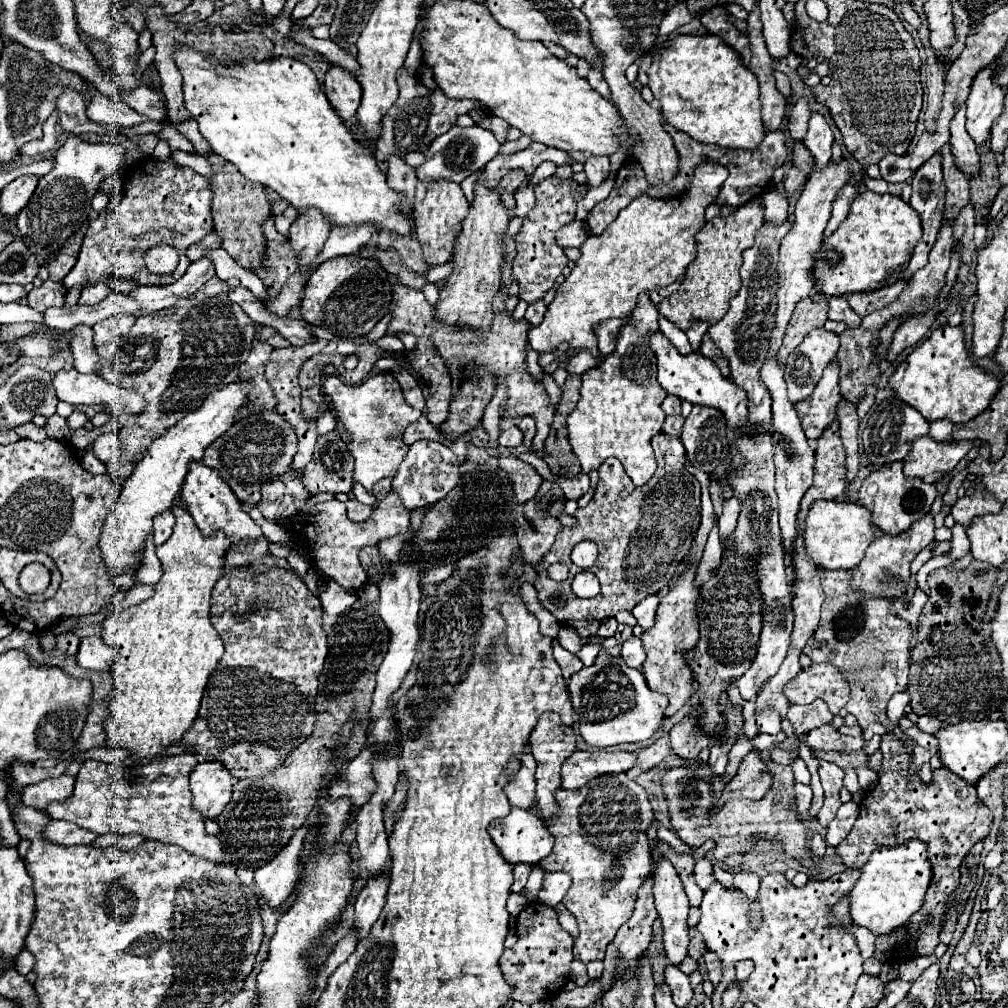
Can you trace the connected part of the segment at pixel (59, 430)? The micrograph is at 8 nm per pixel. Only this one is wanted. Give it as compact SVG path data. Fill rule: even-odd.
M54 414L54 416L50 416L50 418L48 418L46 432L48 432L48 436L50 436L50 438L56 438L56 440L66 440L66 442L68 442L74 430L66 424L66 418L62 418L62 416Z

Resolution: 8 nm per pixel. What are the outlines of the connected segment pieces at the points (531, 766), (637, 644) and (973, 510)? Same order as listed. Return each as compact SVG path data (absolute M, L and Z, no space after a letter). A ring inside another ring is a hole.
M526 746L522 756L520 756L518 774L512 776L512 780L508 780L508 784L504 786L504 792L506 792L512 806L518 806L518 808L524 808L524 810L532 808L532 802L536 798L534 770L536 770L536 762L534 762L534 756L530 752L530 746Z
M632 636L628 638L624 644L622 644L622 658L624 662L630 666L630 668L640 668L642 662L644 662L644 648L642 648L642 642L640 638Z
M982 490L964 498L958 498L958 502L952 506L952 516L958 524L962 524L964 528L968 528L968 524L976 518L976 516L984 516L984 514L996 514L1004 508L1004 504L1000 504L990 492Z

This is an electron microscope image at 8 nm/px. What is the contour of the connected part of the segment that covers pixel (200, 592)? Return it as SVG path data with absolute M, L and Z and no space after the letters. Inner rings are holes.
M174 506L172 512L176 514L174 532L170 540L158 546L156 550L164 574L156 584L154 596L138 606L116 612L104 620L104 638L110 646L118 650L118 660L112 668L114 688L108 698L108 716L104 724L106 746L110 750L130 750L130 766L140 766L158 760L166 756L164 750L168 746L182 740L186 728L192 726L196 720L208 676L212 674L224 652L222 640L210 624L210 594L220 578L224 554L230 548L230 542L222 532L214 532L210 538L204 538L188 510Z

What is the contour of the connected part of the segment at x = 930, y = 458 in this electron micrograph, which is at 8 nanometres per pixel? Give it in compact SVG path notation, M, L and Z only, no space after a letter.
M922 436L912 444L912 450L904 458L904 474L912 478L924 478L932 472L950 472L970 452L972 442L938 442L932 436Z

